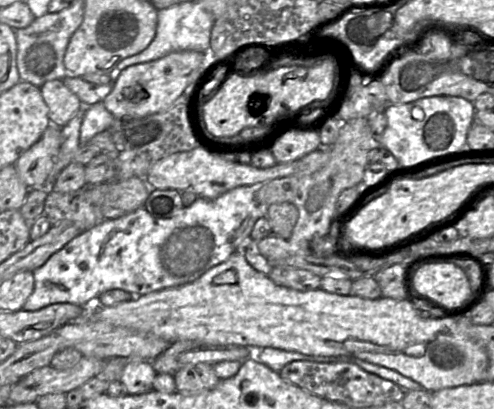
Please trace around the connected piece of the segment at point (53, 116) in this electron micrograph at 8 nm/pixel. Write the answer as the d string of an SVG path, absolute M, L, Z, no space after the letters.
M62 79L48 81L40 89L48 106L50 124L62 128L83 108L81 100Z

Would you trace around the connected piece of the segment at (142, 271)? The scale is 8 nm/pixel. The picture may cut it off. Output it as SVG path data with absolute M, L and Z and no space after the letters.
M239 186L213 200L198 197L198 199L191 206L184 207L181 211L179 211L177 214L174 214L170 218L156 218L144 206L120 218L106 219L102 223L75 237L62 249L54 253L44 265L33 271L34 290L27 298L22 309L26 311L36 311L56 303L72 303L82 307L89 307L91 304L98 301L98 297L103 292L112 289L125 290L131 293L133 296L143 296L151 292L193 282L211 268L227 261L237 249L242 249L245 254L245 244L251 236L252 229L259 218L267 216L267 208L268 206L261 206L256 201L256 187Z

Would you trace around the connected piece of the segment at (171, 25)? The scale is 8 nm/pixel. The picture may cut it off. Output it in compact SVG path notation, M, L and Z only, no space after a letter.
M187 1L158 10L158 24L154 40L144 51L123 59L117 65L117 72L133 65L160 59L177 51L198 51L209 54L213 25L213 15L196 1Z

